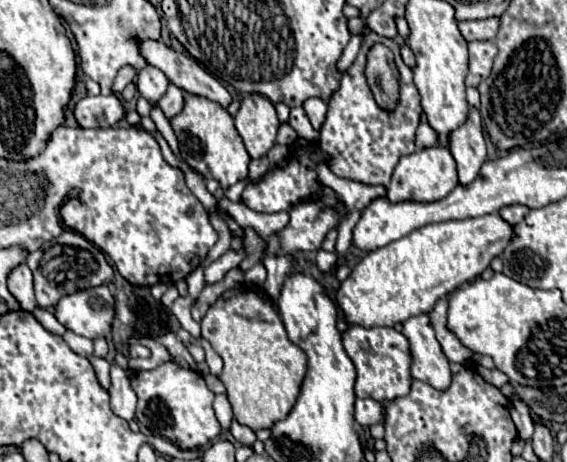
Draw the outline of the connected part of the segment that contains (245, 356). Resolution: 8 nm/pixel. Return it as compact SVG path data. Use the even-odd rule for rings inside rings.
M229 290L221 298L217 298L217 302L207 310L205 318L201 320L201 336L223 358L223 370L219 378L227 388L227 398L233 406L233 414L239 424L249 426L251 430L271 428L275 422L283 420L291 412L307 372L307 356L299 346L295 346L287 338L285 326L277 310L271 304L267 304L257 292Z

